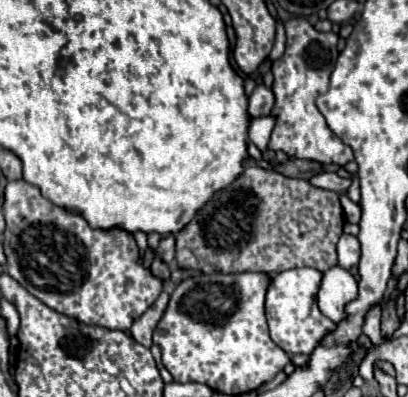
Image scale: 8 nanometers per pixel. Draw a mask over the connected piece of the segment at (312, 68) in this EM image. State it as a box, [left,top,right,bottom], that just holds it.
[268,18,354,166]

